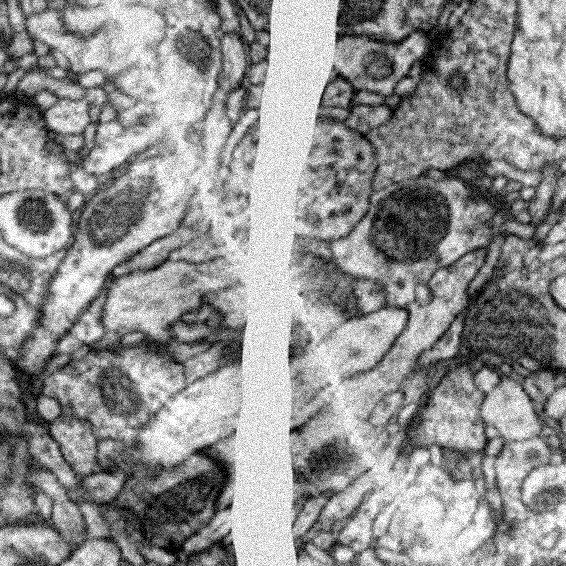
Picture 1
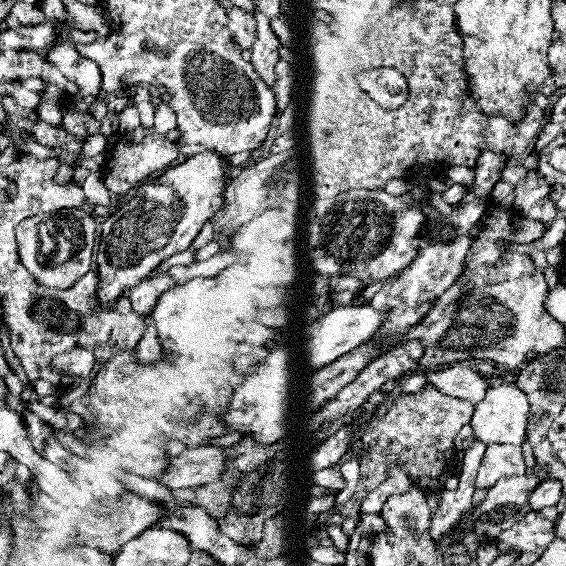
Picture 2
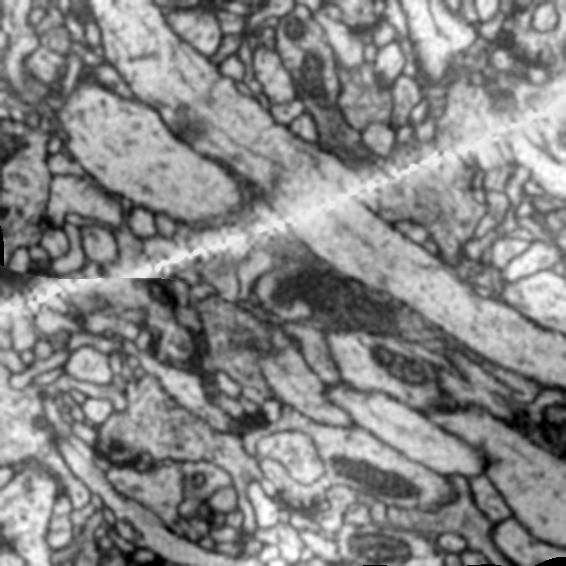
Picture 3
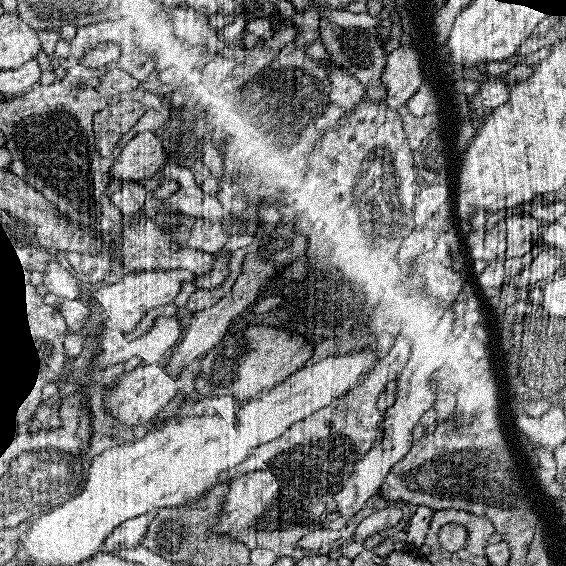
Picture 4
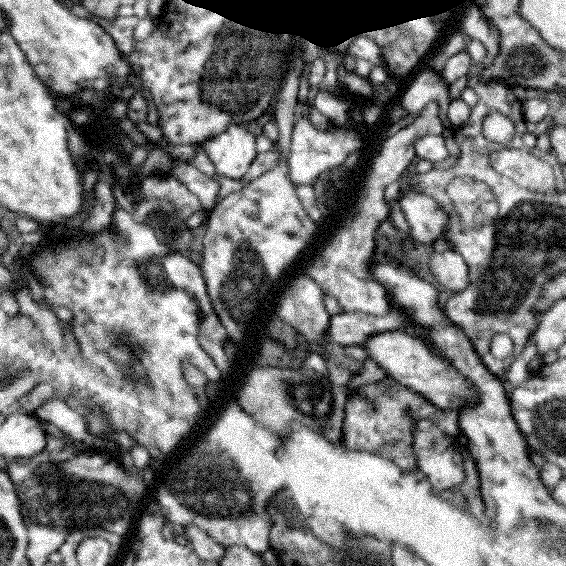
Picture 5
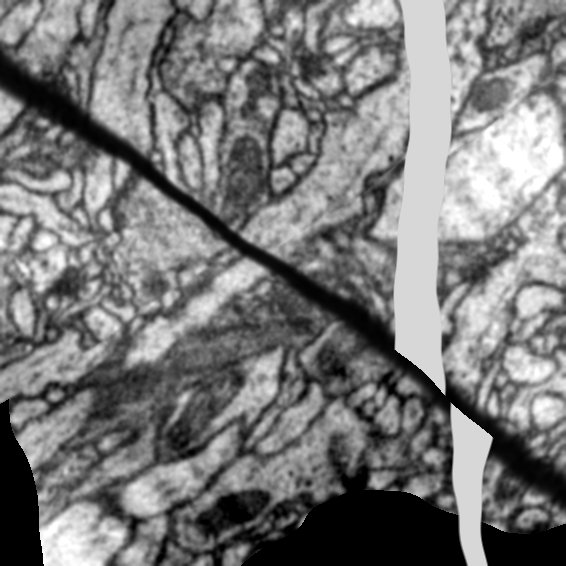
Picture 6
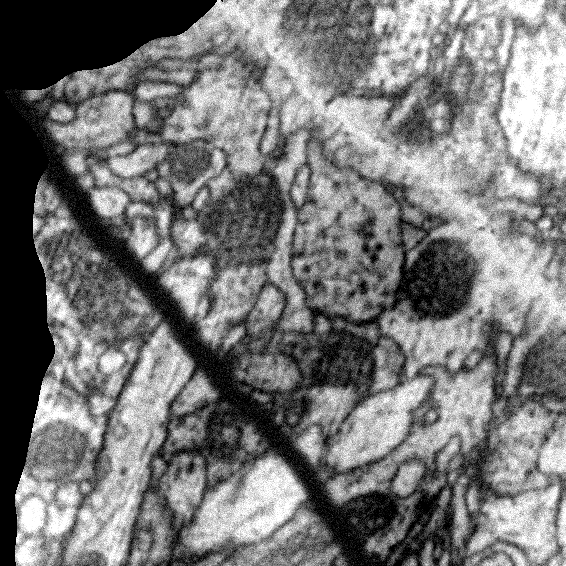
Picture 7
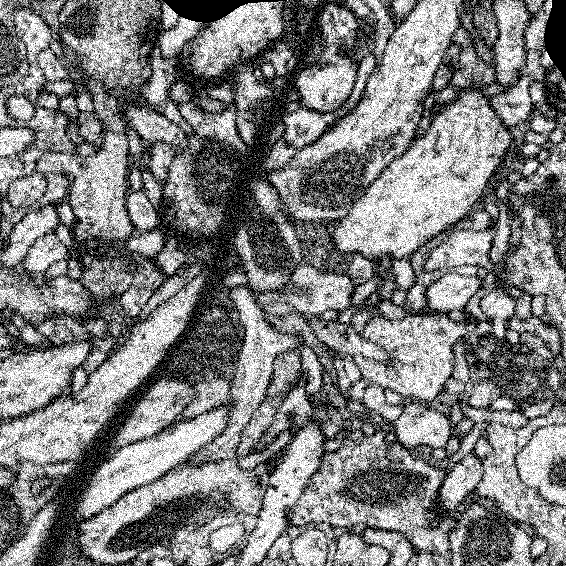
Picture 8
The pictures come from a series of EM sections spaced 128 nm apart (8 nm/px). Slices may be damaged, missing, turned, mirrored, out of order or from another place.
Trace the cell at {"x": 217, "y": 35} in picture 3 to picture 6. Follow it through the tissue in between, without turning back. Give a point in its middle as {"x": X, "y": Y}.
{"x": 375, "y": 65}

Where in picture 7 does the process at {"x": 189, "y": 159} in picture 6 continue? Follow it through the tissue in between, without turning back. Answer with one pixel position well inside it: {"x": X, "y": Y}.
{"x": 104, "y": 121}

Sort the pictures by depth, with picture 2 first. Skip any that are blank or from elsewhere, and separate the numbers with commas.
2, 1, 7, 5, 4, 8, 3, 6

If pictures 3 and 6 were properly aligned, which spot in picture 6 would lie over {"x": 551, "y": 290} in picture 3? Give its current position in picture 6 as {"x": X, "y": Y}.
{"x": 60, "y": 344}

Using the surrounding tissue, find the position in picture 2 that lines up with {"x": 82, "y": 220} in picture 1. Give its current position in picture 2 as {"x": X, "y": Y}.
{"x": 105, "y": 239}

